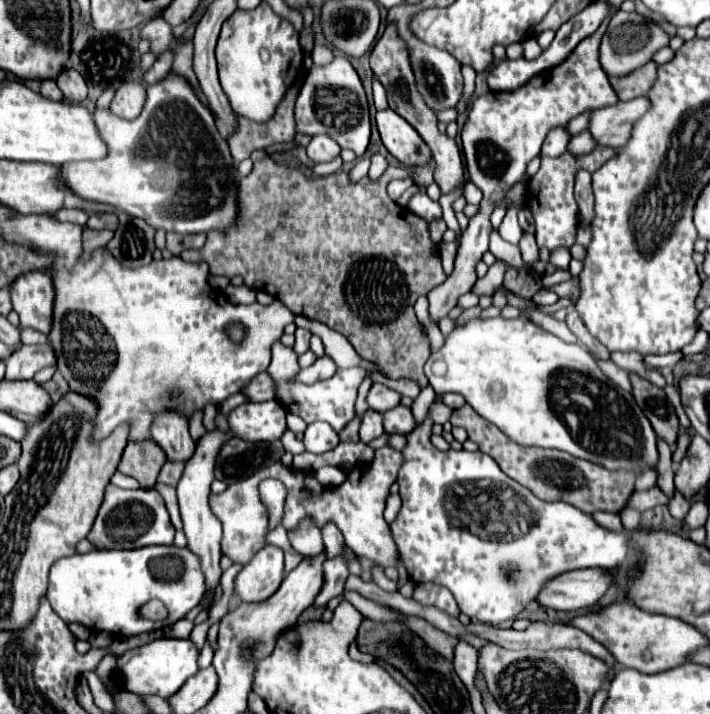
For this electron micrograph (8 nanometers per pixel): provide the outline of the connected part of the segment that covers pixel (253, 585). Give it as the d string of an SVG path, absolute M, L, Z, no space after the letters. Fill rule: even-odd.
M274 545L262 547L254 559L238 573L234 595L240 601L268 599L284 579L284 551Z

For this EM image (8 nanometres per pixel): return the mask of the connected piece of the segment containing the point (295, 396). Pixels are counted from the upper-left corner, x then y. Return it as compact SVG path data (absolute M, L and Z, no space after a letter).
M280 341L274 343L274 347L272 347L272 363L268 367L268 373L274 379L274 387L276 387L274 399L288 413L302 417L306 423L326 421L332 425L334 431L340 431L354 417L354 403L356 403L358 385L366 377L364 369L354 367L354 369L338 369L338 373L332 379L318 381L313 385L304 385L304 383L292 381L292 377L298 375L298 357L290 347L282 345Z

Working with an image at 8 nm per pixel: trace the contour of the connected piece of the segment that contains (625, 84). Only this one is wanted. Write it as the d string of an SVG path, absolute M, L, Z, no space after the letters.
M650 61L638 71L634 71L632 75L626 75L624 79L610 79L610 85L614 87L620 101L630 101L650 91L650 87L656 83L656 71L658 71L658 63Z

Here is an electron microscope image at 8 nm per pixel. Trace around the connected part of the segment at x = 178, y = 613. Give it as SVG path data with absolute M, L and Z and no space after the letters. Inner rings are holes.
M152 545L132 551L94 549L84 555L74 553L52 565L46 593L52 609L64 623L80 623L88 629L108 631L118 637L130 637L172 625L194 609L202 595L204 573L200 571L200 561L186 547L178 549L174 545ZM150 599L160 599L166 605L168 617L164 623L140 619L138 609Z

